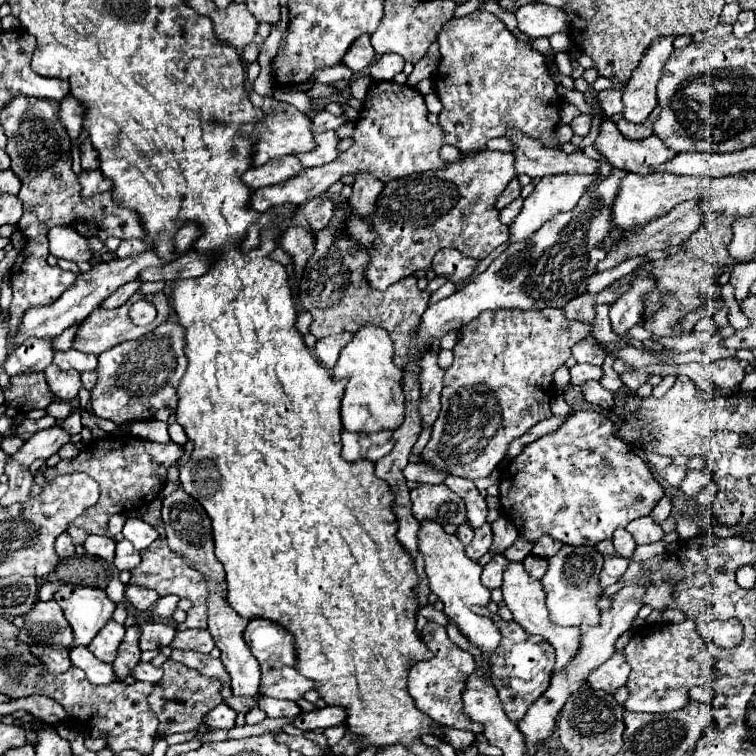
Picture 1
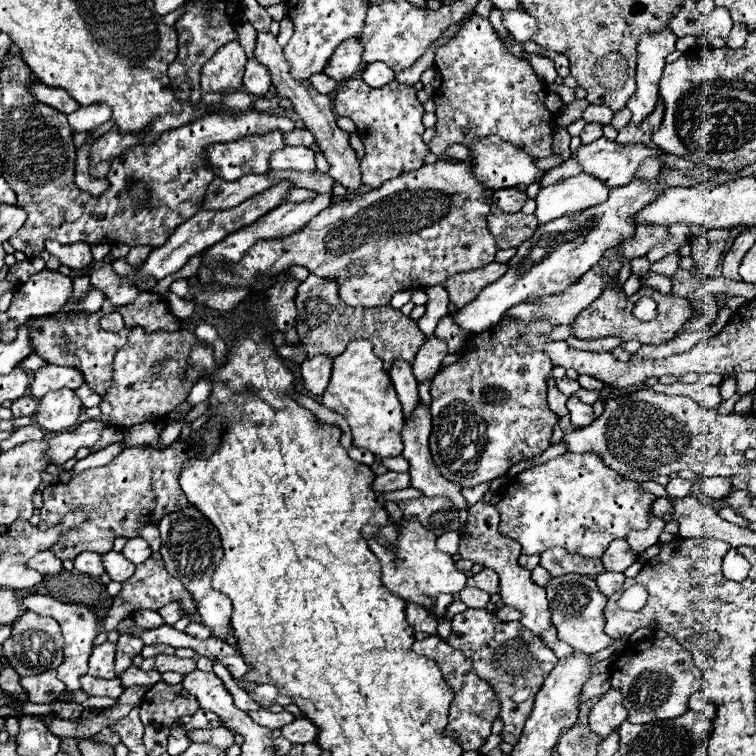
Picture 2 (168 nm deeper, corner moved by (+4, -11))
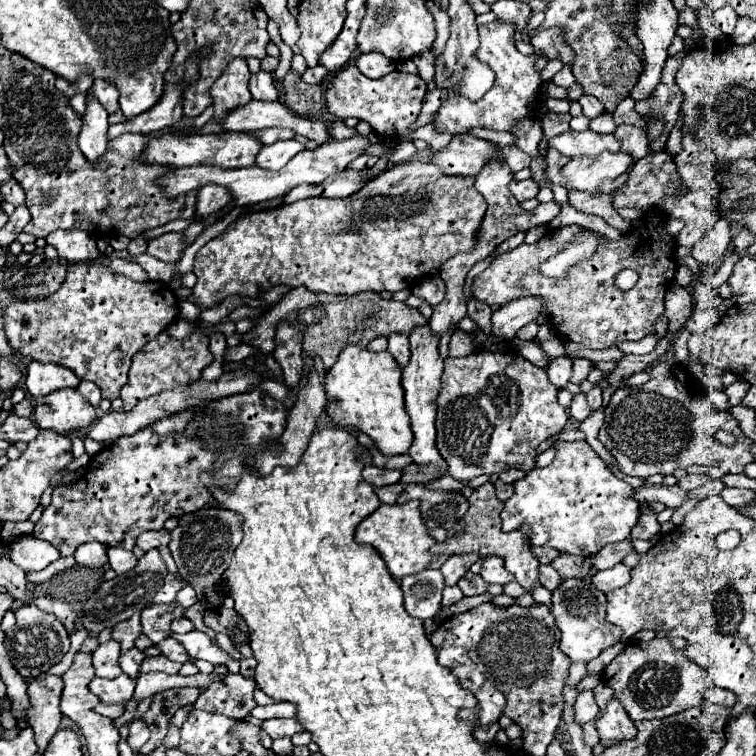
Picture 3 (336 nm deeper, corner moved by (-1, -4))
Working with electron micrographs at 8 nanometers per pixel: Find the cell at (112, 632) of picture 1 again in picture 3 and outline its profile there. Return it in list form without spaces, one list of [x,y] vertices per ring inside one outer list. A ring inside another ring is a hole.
[[[113,639],[99,645],[93,651],[93,667],[97,671],[99,677],[105,679],[115,679],[121,675],[121,667],[119,667],[119,643],[115,643]]]

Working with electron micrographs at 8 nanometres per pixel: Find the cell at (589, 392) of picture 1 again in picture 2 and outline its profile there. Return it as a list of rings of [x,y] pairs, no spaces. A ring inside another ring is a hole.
[[[572,396],[568,400],[568,410],[570,410],[570,420],[576,428],[582,428],[582,426],[588,426],[596,420],[596,414],[592,410],[590,404],[584,404],[582,400],[578,400],[576,396]]]

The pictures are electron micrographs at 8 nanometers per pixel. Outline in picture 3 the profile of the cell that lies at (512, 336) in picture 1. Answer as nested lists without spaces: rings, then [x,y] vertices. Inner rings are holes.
[[[475,351],[463,359],[445,359],[445,371],[441,375],[437,405],[437,449],[441,457],[449,465],[449,475],[465,481],[479,475],[503,473],[511,467],[519,467],[521,471],[531,471],[535,467],[537,447],[547,441],[551,435],[561,433],[567,421],[565,409],[557,401],[557,387],[551,385],[547,373],[525,361],[515,351],[491,353],[491,351]]]

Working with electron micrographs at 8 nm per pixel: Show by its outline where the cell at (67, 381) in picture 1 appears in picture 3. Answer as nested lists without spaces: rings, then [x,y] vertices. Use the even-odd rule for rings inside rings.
[[[61,389],[35,399],[35,423],[41,429],[71,433],[97,421],[97,409],[89,405],[75,389]]]

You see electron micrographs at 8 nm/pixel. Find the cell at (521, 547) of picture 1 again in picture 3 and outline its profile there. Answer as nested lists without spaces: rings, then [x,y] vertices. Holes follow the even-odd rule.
[[[533,547],[533,555],[535,555],[541,563],[551,563],[551,561],[559,555],[559,551],[555,551],[555,549],[551,549],[551,547]]]

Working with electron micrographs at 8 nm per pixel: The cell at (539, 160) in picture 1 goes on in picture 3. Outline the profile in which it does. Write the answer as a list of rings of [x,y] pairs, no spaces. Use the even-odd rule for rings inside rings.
[[[465,133],[453,137],[445,149],[433,151],[429,161],[443,167],[443,173],[475,177],[483,169],[483,163],[495,153],[501,153],[501,149],[495,149],[495,145],[491,145],[489,141]]]

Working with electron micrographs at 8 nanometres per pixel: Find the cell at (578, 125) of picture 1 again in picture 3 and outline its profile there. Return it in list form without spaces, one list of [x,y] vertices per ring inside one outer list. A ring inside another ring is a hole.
[[[601,113],[599,117],[595,117],[595,119],[591,121],[589,127],[591,127],[593,131],[597,131],[597,133],[615,133],[615,129],[617,129],[611,113]]]

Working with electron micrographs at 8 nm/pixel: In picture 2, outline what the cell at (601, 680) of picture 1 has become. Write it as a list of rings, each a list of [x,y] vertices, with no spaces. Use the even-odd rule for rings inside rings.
[[[610,688],[590,710],[590,728],[606,738],[614,728],[626,720],[626,708],[622,706],[622,694],[618,688]]]

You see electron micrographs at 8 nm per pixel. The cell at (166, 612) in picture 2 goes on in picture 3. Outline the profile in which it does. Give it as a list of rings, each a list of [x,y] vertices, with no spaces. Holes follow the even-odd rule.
[[[187,585],[185,589],[181,589],[181,591],[177,593],[177,599],[175,599],[175,601],[187,609],[187,607],[191,607],[193,603],[197,603],[197,595],[195,595],[193,587],[191,587],[191,585]]]

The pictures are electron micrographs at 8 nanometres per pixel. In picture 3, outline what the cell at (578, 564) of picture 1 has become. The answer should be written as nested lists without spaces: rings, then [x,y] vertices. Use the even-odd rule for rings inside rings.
[[[567,579],[553,591],[553,605],[551,613],[561,629],[561,645],[559,649],[573,661],[573,663],[589,663],[591,659],[599,657],[599,653],[607,647],[613,647],[621,641],[619,627],[605,621],[605,595],[589,581],[589,579]]]

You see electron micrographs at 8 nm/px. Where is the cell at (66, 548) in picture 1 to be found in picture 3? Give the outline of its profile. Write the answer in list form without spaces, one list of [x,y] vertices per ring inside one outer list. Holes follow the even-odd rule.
[[[21,535],[11,543],[9,559],[25,573],[31,573],[31,571],[41,571],[49,563],[59,559],[59,551],[51,549],[47,541],[35,539],[33,535]]]

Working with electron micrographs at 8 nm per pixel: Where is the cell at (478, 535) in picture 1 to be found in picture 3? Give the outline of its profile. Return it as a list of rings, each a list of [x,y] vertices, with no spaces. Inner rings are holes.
[[[467,553],[467,555],[453,555],[449,557],[443,567],[441,567],[441,573],[445,577],[445,585],[457,585],[457,581],[469,571],[469,567],[479,561],[479,555],[477,553]]]

